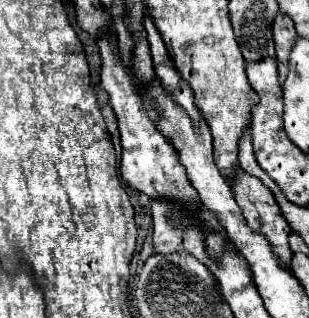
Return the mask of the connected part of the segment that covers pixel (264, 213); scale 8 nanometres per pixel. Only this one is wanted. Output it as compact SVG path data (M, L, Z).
M235 166L235 176L229 180L229 184L231 184L231 190L235 194L235 200L241 206L243 216L247 218L247 222L253 224L255 230L263 232L267 236L267 240L271 240L271 244L275 248L275 254L283 260L283 268L289 270L289 264L291 264L291 248L287 244L287 236L291 234L291 228L287 228L287 222L283 220L283 214L281 214L281 210L279 210L279 206L275 202L273 192L267 186L263 186L263 182L259 178L243 172L243 168L239 168L239 166Z

